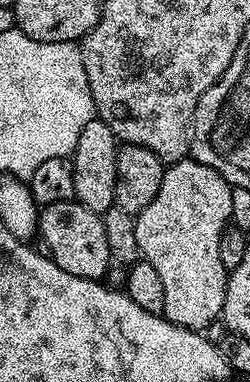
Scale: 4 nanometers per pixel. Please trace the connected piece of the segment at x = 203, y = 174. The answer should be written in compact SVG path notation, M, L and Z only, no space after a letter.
M193 158L176 160L164 171L157 198L153 198L153 202L149 202L149 206L135 216L139 255L150 262L157 274L161 274L161 282L165 286L165 306L161 315L169 322L194 332L207 330L214 320L218 321L223 315L229 269L221 266L217 246L219 235L228 227L231 219L231 189L231 185L221 178L221 174L217 174L217 170Z

